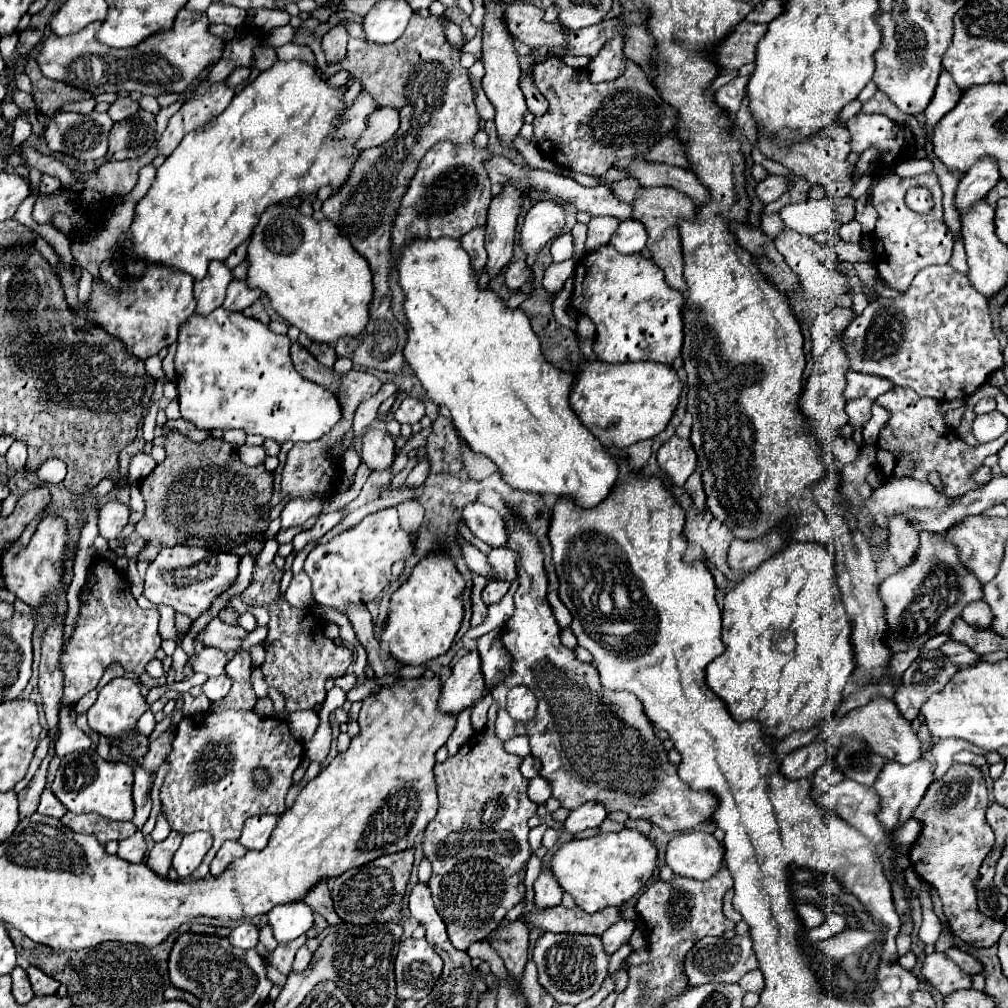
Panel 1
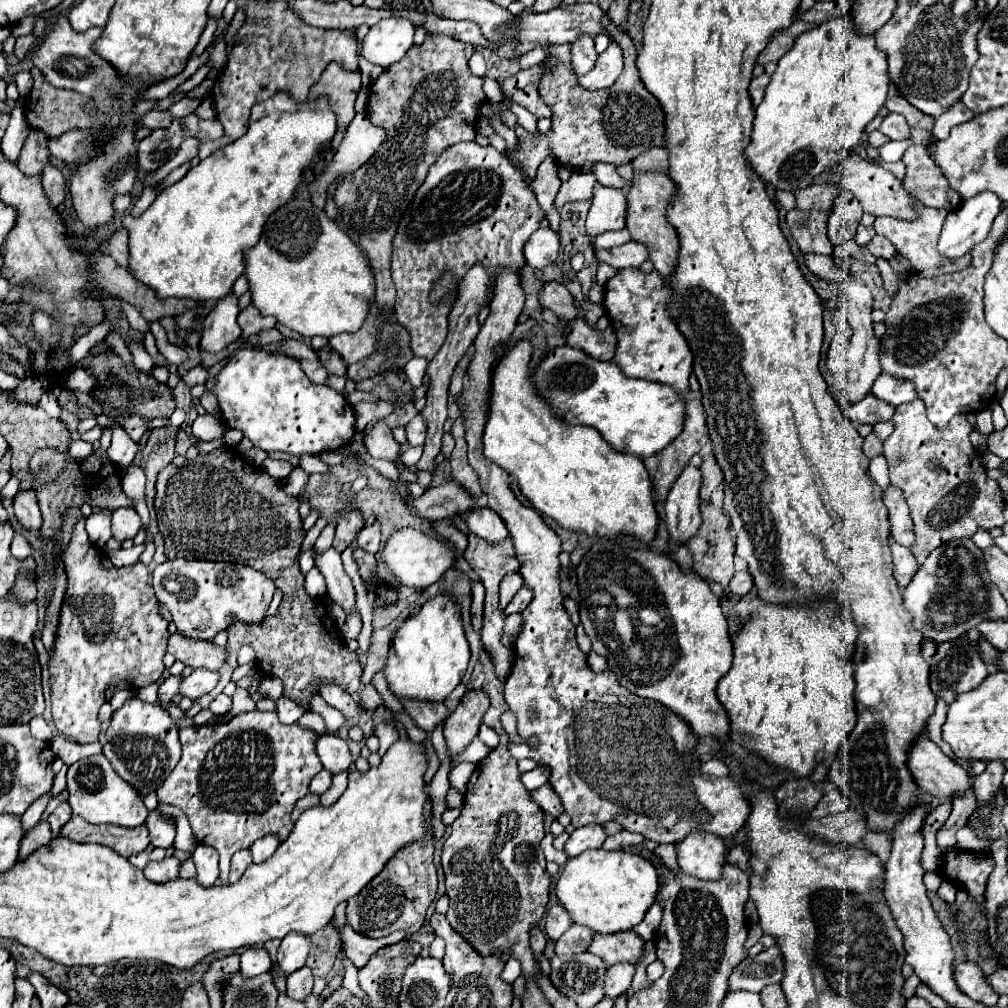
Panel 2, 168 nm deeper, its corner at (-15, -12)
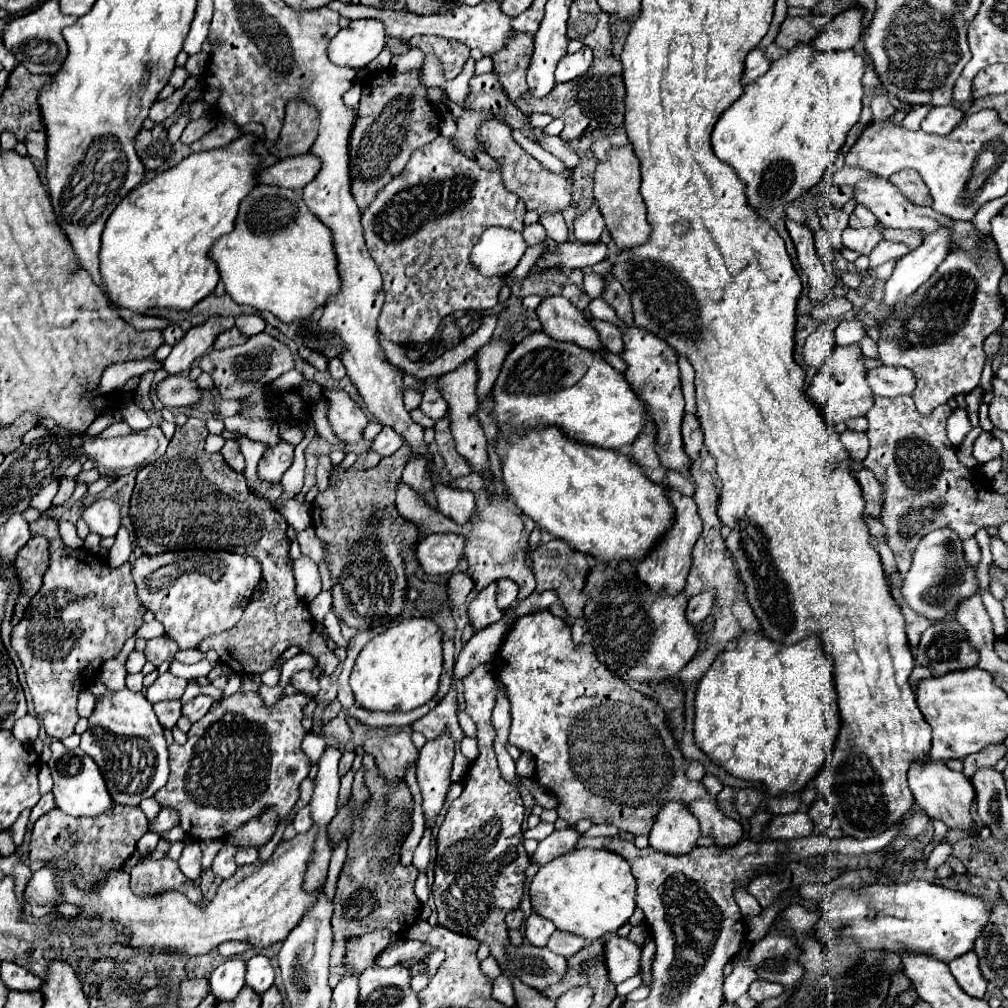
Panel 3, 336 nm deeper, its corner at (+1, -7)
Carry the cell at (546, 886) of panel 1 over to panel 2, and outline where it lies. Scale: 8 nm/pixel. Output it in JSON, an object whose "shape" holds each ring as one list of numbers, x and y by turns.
{"shape":[[556,904,548,910,546,916,546,934,552,940,558,940,568,928,572,926,572,916,566,912,566,908,562,904]]}

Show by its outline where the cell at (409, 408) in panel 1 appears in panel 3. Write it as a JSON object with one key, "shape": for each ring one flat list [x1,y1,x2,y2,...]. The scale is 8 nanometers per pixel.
{"shape":[[382,427,382,431,376,435,376,439,372,441,372,451,376,451,382,457,390,457,394,451,398,451,402,447,404,441,400,441,400,435,388,427]]}

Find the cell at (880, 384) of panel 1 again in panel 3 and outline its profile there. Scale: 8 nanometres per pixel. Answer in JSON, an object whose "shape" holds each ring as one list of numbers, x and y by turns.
{"shape":[[876,367,870,369,866,381,874,395,896,397,896,395,910,395,916,387,914,373,906,367]]}

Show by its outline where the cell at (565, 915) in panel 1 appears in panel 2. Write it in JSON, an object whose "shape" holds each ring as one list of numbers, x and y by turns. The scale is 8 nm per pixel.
{"shape":[[632,930,616,934,594,934,588,952,604,958,606,966,612,966,616,962,636,964,642,954,642,944,644,940]]}

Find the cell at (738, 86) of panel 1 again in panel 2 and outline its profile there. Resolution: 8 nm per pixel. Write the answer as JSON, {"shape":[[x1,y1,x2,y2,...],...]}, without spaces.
{"shape":[[762,74,762,76,758,76,758,78,754,78,754,80,750,82,752,108,758,108,758,104,762,102,762,98,764,98,764,90,766,90,768,82,770,82,770,76,766,76,766,74]]}

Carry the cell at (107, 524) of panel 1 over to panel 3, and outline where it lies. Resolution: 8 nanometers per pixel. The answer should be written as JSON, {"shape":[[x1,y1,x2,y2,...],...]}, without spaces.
{"shape":[[96,499,82,515,92,533,100,537,114,537,120,527,120,507,110,499]]}

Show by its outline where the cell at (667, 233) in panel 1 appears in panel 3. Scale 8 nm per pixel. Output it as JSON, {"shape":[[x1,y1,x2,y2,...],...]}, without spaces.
{"shape":[[614,147,604,161,598,161,594,173,594,203,598,205,606,229,610,231,618,249,628,249,644,243,650,237,646,221,646,207,640,195,640,165,632,147]]}

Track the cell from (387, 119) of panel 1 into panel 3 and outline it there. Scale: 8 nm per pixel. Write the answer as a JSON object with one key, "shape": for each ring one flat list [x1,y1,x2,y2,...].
{"shape":[[306,153,300,157,288,157,262,169,260,173,256,173,256,181,286,189,302,189,304,185,308,185,308,181,312,181,312,177,316,177,318,171,320,161]]}

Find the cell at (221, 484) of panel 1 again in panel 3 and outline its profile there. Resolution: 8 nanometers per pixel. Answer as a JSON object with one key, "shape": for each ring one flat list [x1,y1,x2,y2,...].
{"shape":[[188,418,184,427,176,427,168,451,138,471,130,497,130,519,136,543,144,553,224,549,256,557,266,581,262,597,250,605,250,613,244,613,236,627,206,637,198,649,216,651,220,661,240,675,262,675,288,647,300,645,302,651,318,659,318,665,324,667,324,675,330,675,338,665,338,657,328,649,322,637,314,635,312,615,296,597,294,573,288,559,288,523,266,499,258,499,248,489,244,475,230,469,220,453,208,453,204,449,208,434,204,419]]}

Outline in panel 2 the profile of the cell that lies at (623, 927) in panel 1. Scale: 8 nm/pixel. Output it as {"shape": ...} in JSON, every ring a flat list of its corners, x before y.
{"shape":[[618,962,610,966,608,978,606,978,606,996,616,998,624,994,632,984,632,976,634,976,634,966,628,962]]}

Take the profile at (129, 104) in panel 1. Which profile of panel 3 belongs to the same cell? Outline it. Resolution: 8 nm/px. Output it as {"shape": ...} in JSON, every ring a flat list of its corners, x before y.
{"shape":[[178,89,172,97,168,97,168,99,164,99,164,101,156,101,156,103,152,105,152,109,150,109,150,119,152,119,154,123,162,123,166,117,174,115,174,111,176,111,178,105,180,105,180,101,184,99,184,91,186,91,186,89]]}

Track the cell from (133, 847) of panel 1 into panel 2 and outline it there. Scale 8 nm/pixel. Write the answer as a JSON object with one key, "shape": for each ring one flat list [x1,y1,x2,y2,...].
{"shape":[[174,856,164,858,160,862,148,862,144,868,144,876,152,882,168,882,172,878,178,878,178,866,180,860]]}

